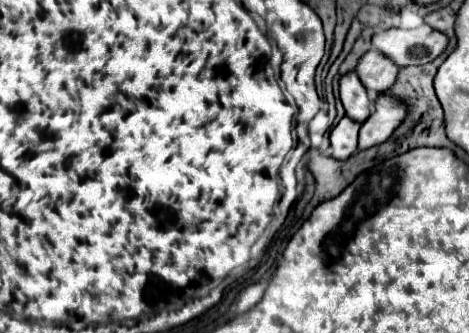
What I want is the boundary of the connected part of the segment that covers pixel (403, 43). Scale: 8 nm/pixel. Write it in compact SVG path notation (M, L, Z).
M422 24L414 30L390 28L374 34L372 46L398 66L422 66L436 60L448 48L448 36Z

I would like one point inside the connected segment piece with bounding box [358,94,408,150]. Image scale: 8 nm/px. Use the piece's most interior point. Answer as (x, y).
(387, 114)

